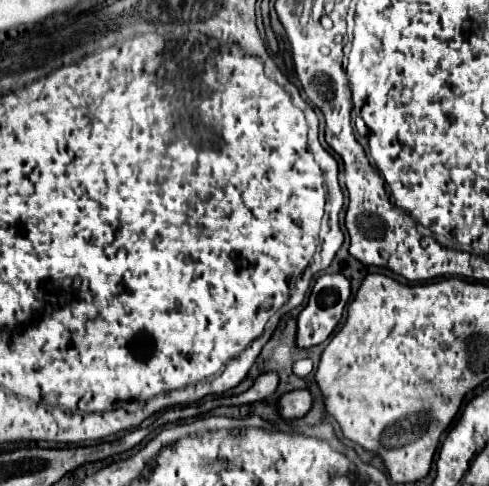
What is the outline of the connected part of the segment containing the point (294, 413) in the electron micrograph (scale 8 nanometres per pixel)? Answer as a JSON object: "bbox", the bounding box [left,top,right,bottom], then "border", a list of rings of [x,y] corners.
{"bbox":[279,390,313,420],"border":[[[293,390],[281,396],[279,412],[287,420],[303,418],[313,406],[313,394],[309,390]]]}

